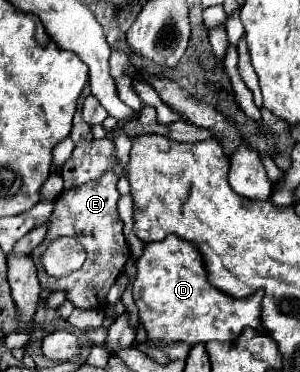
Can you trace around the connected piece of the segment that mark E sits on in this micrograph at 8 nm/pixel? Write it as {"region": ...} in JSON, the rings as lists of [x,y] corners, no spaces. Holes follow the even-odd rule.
{"region":[[[107,173],[97,183],[85,183],[75,189],[63,191],[55,201],[55,215],[51,215],[51,223],[47,229],[47,235],[43,243],[31,253],[35,265],[37,265],[37,277],[43,289],[47,291],[63,291],[67,301],[75,305],[75,309],[105,309],[107,307],[107,291],[115,283],[115,279],[123,273],[123,267],[127,259],[131,257],[129,245],[123,237],[123,221],[117,213],[117,179],[115,175]],[[57,237],[75,237],[87,251],[87,261],[83,267],[67,277],[55,279],[49,277],[41,263],[41,253],[47,249],[47,243],[51,243]]]}

